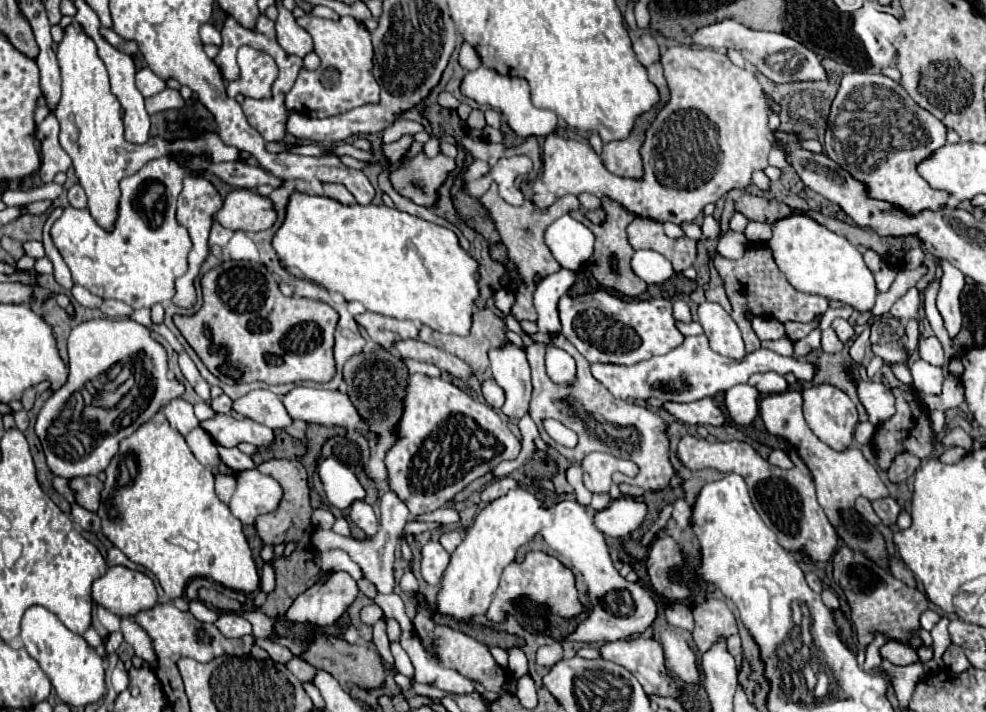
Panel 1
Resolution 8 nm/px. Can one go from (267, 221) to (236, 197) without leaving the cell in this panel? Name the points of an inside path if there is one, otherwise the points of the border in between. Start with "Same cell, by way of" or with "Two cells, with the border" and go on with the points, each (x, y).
Same cell, by way of (247, 202)

